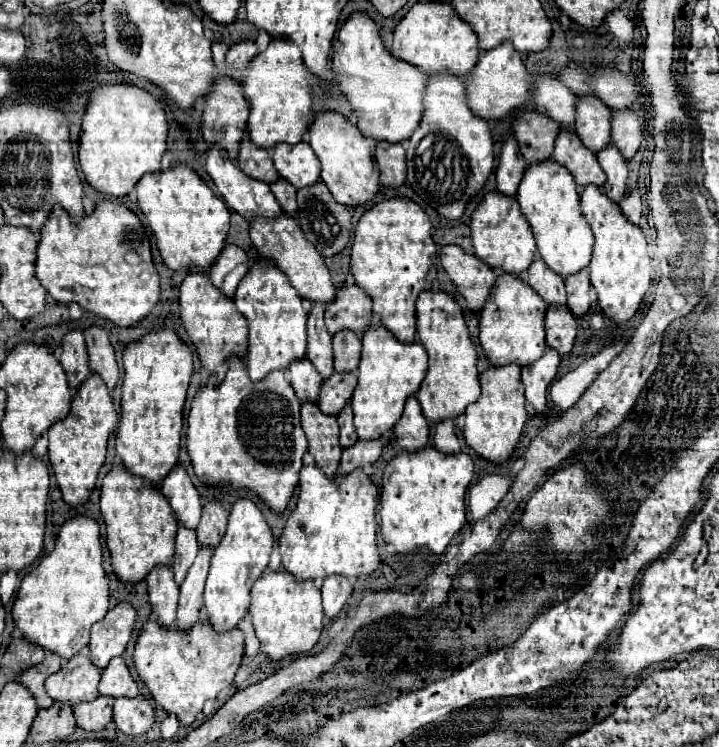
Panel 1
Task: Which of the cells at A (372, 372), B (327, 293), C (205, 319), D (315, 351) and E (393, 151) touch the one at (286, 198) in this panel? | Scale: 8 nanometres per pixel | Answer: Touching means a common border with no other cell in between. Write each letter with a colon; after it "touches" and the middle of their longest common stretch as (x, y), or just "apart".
A: apart
B: touches (289, 215)
C: apart
D: apart
E: apart

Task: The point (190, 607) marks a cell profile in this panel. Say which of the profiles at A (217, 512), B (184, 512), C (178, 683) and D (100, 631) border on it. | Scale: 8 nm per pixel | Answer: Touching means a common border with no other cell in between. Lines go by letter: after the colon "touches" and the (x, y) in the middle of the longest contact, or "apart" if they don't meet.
A: touches (206, 547)
B: apart
C: touches (187, 630)
D: apart

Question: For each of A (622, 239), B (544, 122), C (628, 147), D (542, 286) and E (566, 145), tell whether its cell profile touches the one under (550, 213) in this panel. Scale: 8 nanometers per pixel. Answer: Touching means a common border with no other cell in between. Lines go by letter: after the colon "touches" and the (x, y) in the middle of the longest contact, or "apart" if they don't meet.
A: touches (589, 227)
B: touches (540, 162)
C: apart
D: touches (550, 267)
E: touches (568, 170)

